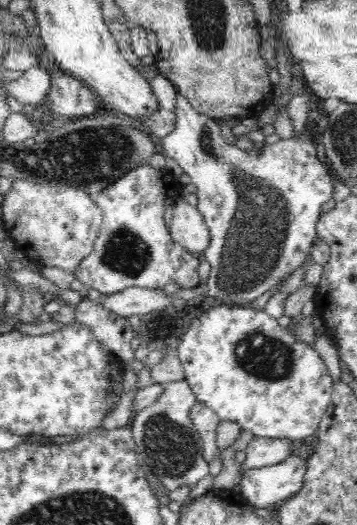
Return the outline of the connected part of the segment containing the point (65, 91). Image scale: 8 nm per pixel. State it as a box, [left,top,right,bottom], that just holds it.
[47,68,99,118]

